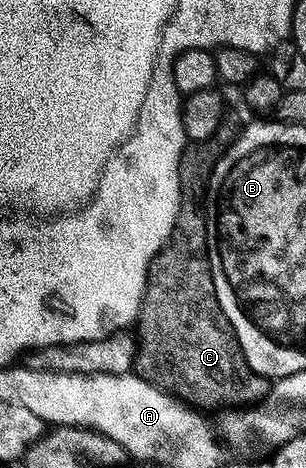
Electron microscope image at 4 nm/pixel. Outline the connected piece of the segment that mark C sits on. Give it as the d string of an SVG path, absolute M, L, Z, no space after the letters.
M228 109L217 132L213 132L209 140L188 145L184 149L179 161L179 215L175 227L171 229L171 237L151 259L147 269L147 286L143 289L143 301L137 319L139 334L137 333L135 366L138 373L148 382L153 382L168 392L174 392L182 401L207 412L216 408L246 408L258 404L271 390L271 382L253 372L253 368L249 368L245 352L237 340L237 332L233 332L233 324L229 324L229 316L225 316L217 300L207 247L207 185L223 151L234 142L244 125L245 118L237 111Z

